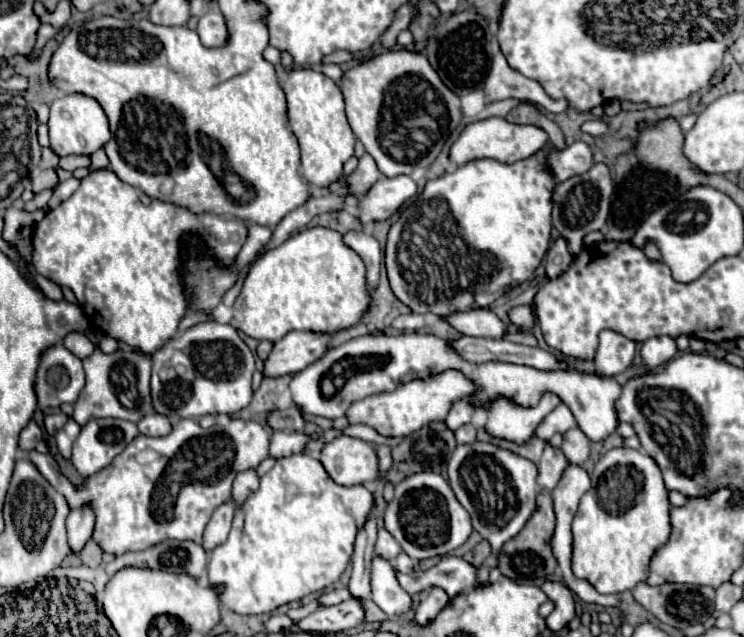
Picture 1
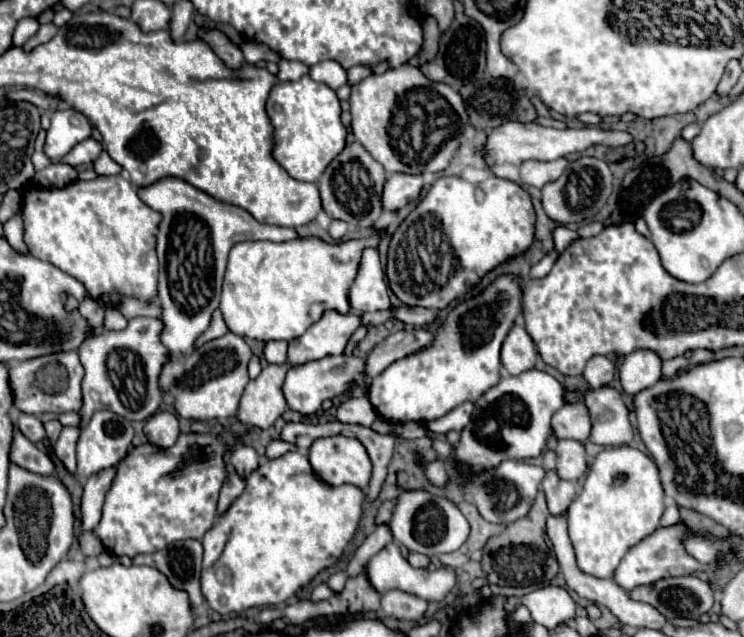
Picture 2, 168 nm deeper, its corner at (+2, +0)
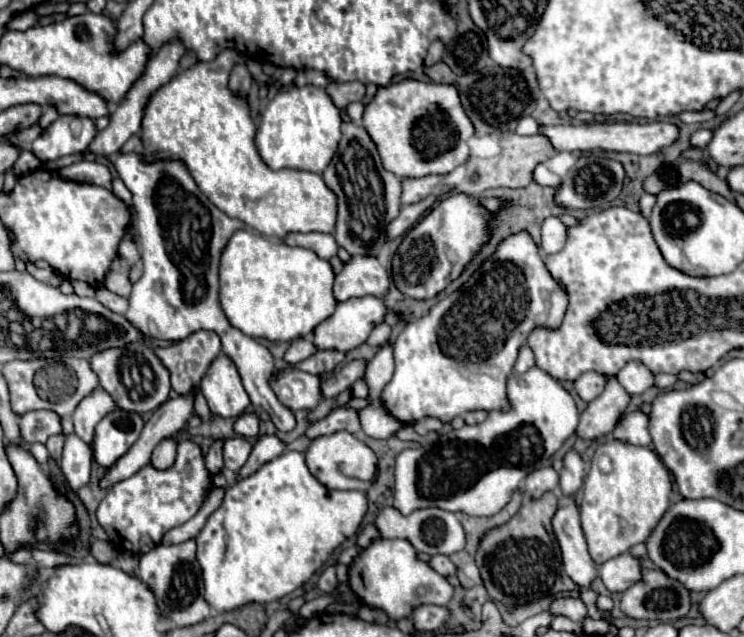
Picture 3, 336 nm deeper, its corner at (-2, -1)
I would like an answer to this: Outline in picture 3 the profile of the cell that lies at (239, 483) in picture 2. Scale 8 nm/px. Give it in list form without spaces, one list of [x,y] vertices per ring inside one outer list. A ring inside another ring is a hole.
[[[261,435],[253,445],[253,451],[251,451],[247,463],[239,471],[239,477],[247,477],[249,473],[255,473],[263,463],[273,461],[283,451],[285,451],[285,443],[277,435]]]

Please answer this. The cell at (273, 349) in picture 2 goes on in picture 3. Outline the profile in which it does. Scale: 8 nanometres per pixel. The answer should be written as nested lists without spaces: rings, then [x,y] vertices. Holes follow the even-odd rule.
[[[295,339],[295,341],[291,343],[291,347],[287,349],[287,353],[285,353],[283,359],[295,365],[295,363],[311,357],[315,351],[317,351],[317,349],[315,349],[313,341],[309,341],[309,339]]]

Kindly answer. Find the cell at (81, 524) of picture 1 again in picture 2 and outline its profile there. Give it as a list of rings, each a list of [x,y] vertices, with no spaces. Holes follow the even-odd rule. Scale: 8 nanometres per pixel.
[[[109,468],[105,472],[99,472],[97,476],[91,476],[85,482],[83,498],[81,498],[81,530],[93,532],[101,520],[101,508],[105,500],[105,492],[111,486],[111,480],[115,476],[115,468]]]

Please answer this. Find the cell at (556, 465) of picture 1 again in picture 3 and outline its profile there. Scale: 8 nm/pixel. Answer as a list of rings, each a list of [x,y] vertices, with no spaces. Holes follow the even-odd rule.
[[[561,497],[559,509],[553,517],[553,529],[563,551],[565,573],[579,585],[589,587],[597,579],[597,565],[587,553],[587,543],[579,523],[579,511],[573,497]]]

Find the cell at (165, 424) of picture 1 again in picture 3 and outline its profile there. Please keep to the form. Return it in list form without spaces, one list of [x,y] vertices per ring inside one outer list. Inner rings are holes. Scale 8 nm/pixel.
[[[163,439],[161,443],[157,443],[157,447],[151,453],[151,465],[159,471],[173,467],[175,463],[175,455],[177,455],[177,443],[173,439]]]

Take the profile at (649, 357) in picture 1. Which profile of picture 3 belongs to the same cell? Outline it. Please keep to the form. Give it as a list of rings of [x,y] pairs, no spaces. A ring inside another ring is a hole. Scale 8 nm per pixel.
[[[629,361],[619,373],[617,373],[619,383],[631,393],[631,395],[643,395],[647,389],[653,387],[653,373],[645,369],[643,363],[639,361]]]

